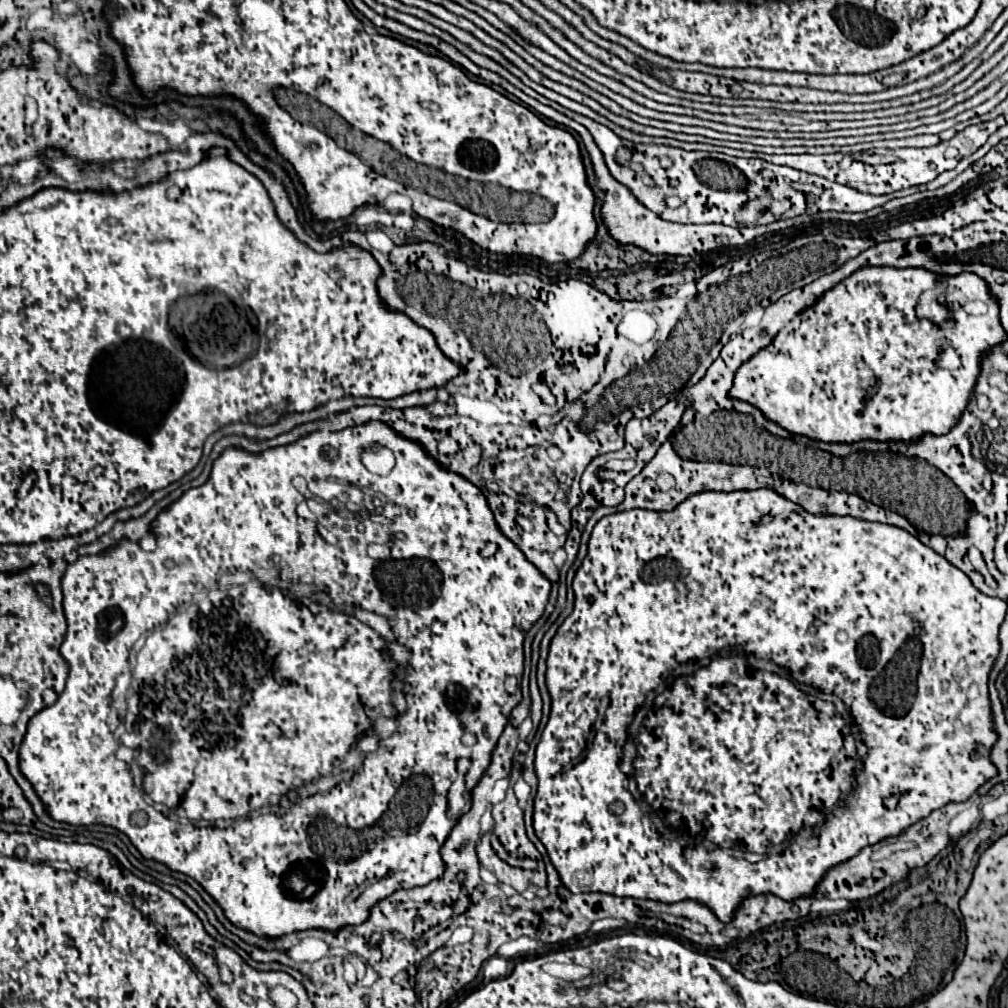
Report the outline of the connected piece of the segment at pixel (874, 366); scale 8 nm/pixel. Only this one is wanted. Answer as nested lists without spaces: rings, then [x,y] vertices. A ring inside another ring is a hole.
[[[862,268],[826,292],[818,304],[796,316],[786,330],[780,330],[768,348],[742,364],[730,396],[758,406],[766,418],[788,432],[822,442],[858,442],[866,438],[910,442],[926,432],[940,436],[960,420],[976,384],[984,352],[1004,340],[1006,334],[998,318],[998,304],[992,300],[986,282],[976,274],[964,272],[942,279],[922,268]],[[942,285],[946,286],[939,301],[953,310],[953,315],[951,322],[938,328],[928,320],[920,320],[916,306],[922,292]],[[972,301],[981,302],[983,309],[973,309],[974,316],[961,314],[965,311],[963,306]],[[946,346],[956,348],[962,362],[958,370],[940,370],[936,366],[936,358]]]

